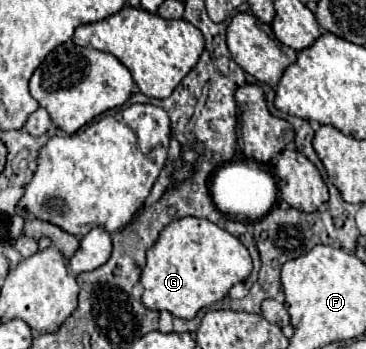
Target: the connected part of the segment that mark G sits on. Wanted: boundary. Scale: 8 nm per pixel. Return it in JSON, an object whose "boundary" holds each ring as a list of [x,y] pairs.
{"boundary":[[[183,217],[171,221],[147,251],[147,265],[141,273],[143,305],[151,311],[169,311],[173,317],[193,319],[203,307],[223,297],[235,283],[251,275],[253,261],[247,247],[229,231],[207,219]]]}

